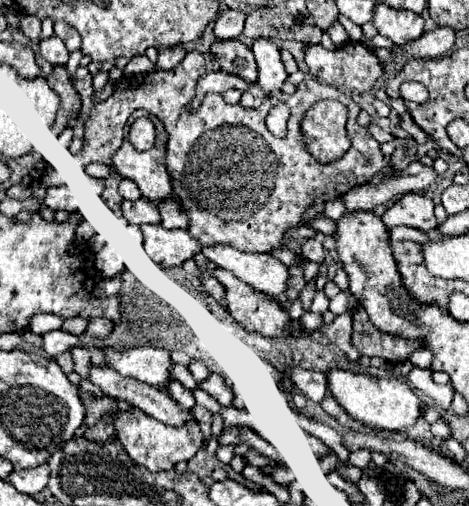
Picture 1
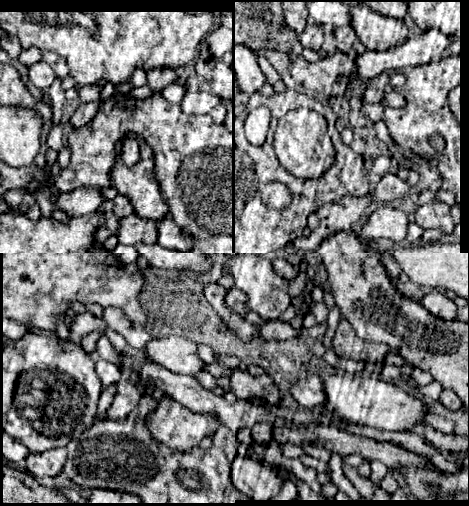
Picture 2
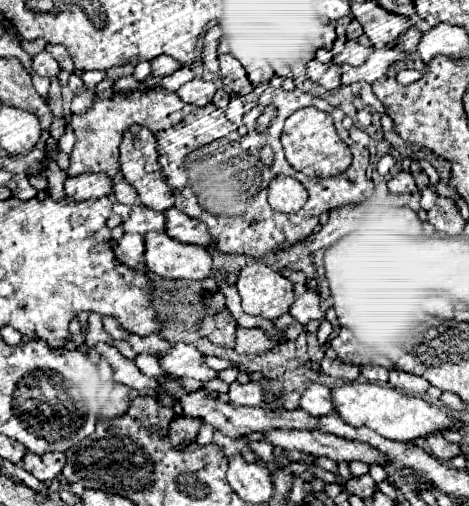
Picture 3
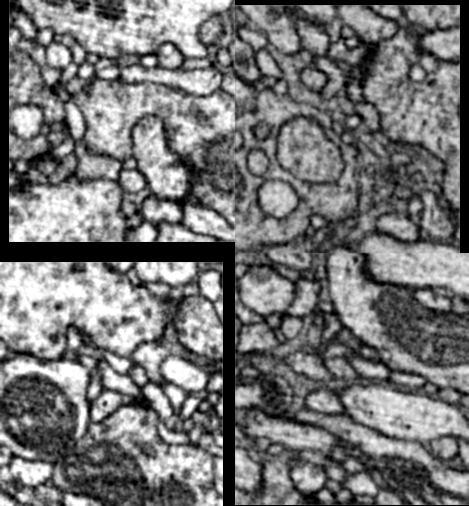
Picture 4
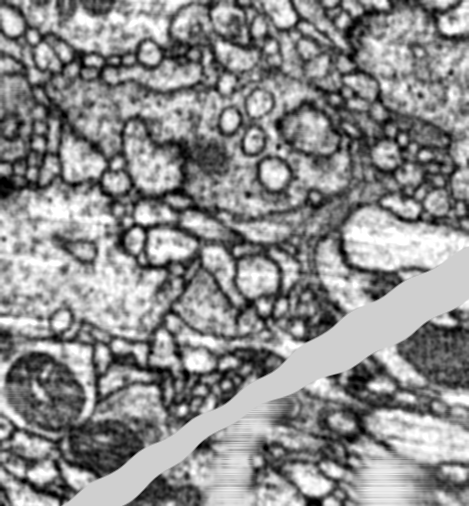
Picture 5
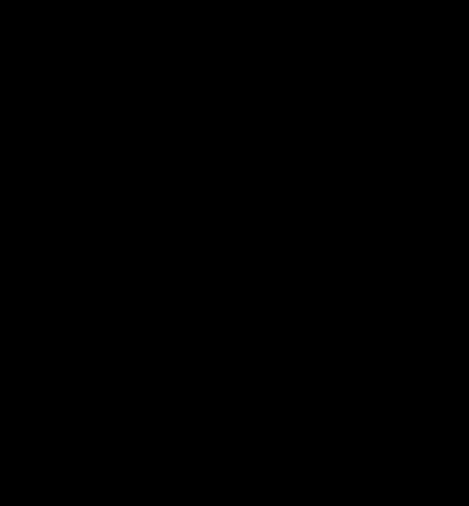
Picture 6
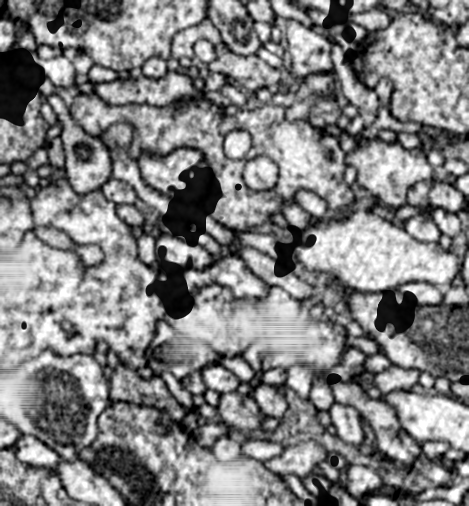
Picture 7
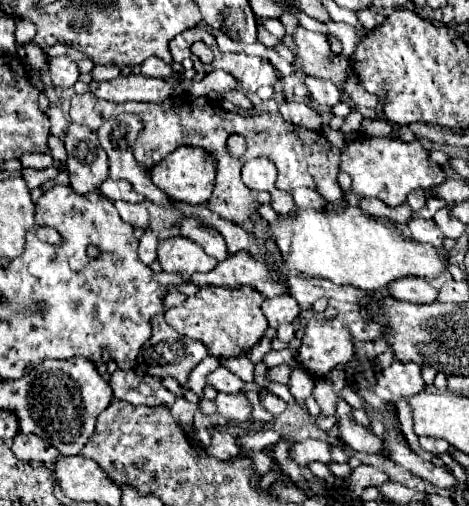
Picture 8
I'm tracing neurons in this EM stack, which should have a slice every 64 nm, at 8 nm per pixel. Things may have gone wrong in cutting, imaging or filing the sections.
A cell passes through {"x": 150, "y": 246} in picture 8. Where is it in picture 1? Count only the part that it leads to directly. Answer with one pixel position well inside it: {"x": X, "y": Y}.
{"x": 110, "y": 261}

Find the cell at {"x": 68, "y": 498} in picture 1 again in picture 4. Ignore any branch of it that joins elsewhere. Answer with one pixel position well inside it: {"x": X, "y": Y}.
{"x": 165, "y": 492}

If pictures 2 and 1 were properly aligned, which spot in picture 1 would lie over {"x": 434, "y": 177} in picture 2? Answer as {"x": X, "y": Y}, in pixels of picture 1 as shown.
{"x": 460, "y": 163}

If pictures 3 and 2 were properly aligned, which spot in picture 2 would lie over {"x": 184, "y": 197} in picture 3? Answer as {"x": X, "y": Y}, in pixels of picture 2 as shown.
{"x": 181, "y": 209}

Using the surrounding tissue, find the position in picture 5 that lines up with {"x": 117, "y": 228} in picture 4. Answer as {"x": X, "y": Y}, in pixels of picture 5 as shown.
{"x": 104, "y": 232}

